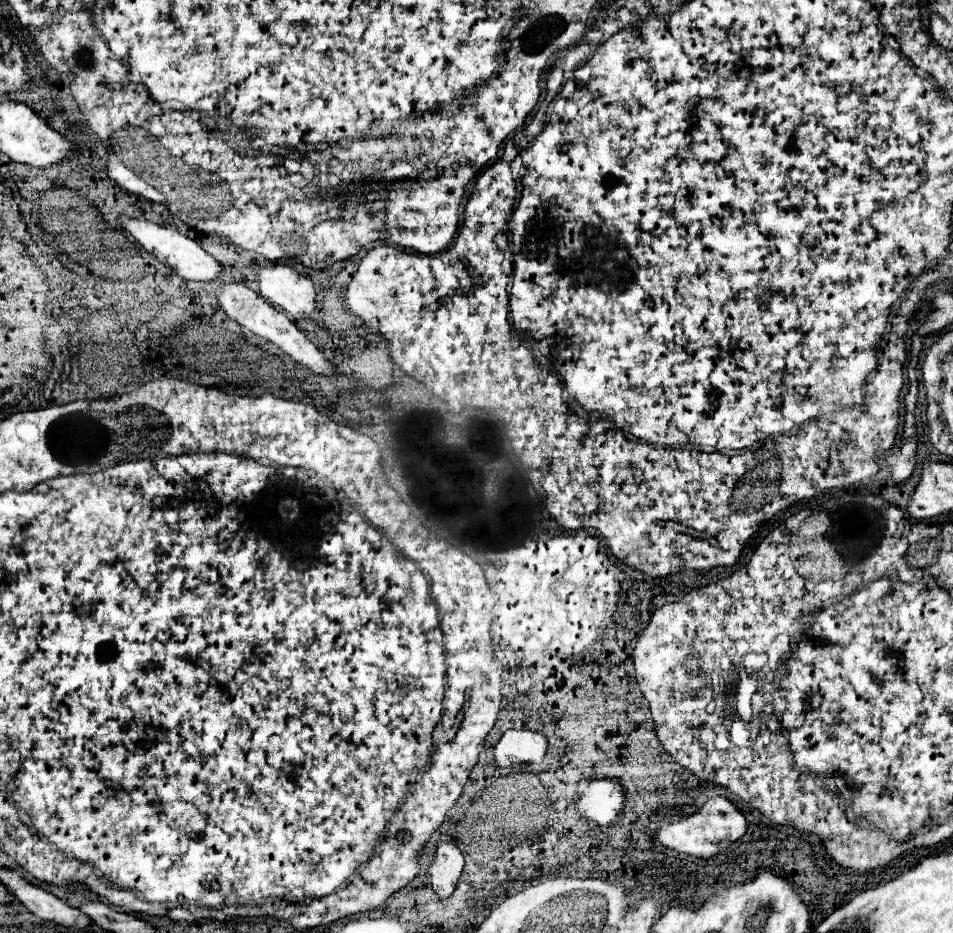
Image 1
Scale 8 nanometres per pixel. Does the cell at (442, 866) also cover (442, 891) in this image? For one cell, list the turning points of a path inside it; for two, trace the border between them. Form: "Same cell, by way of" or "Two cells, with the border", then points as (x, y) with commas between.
Same cell, by way of (445, 880)

